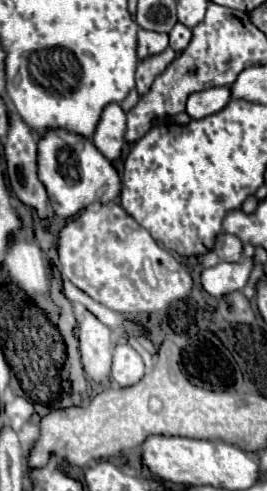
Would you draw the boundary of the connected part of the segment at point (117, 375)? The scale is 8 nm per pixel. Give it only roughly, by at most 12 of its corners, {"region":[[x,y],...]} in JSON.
{"region":[[129,344],[113,348],[111,378],[137,384],[145,374],[141,354]]}

